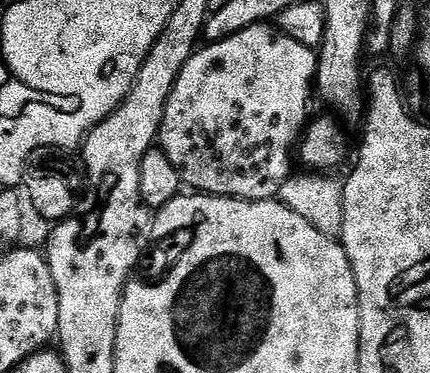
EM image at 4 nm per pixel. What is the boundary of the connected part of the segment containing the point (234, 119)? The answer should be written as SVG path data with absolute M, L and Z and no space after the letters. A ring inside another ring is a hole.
M271 23L255 24L249 28L243 28L238 34L234 34L225 40L205 43L197 47L192 57L182 66L182 74L178 74L178 82L174 82L174 90L166 102L166 110L162 118L162 126L158 137L158 147L170 158L174 170L178 170L181 185L188 184L193 193L206 196L225 196L231 200L274 200L277 199L282 186L293 175L292 160L294 164L294 149L301 139L302 133L309 123L308 107L314 100L314 81L316 79L316 62L318 56L315 51L302 42L294 42L289 36L281 34Z

